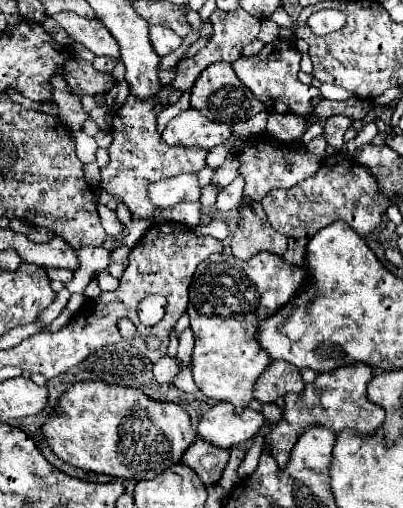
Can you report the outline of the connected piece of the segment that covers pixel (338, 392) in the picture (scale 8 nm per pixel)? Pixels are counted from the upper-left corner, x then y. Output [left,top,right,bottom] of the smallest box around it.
[264,363,384,469]

